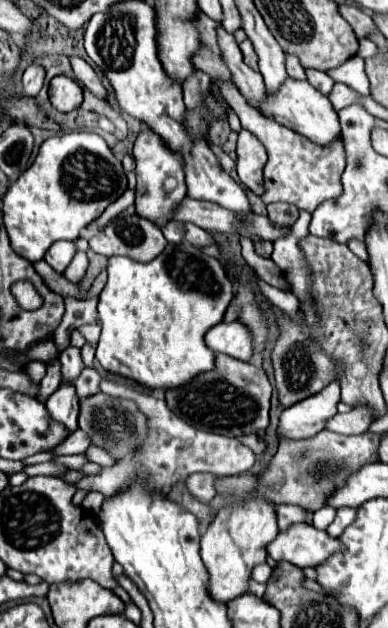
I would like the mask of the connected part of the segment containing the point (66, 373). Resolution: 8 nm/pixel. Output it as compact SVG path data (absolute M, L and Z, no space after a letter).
M68 346L60 354L60 364L62 364L62 382L74 382L84 368L84 362L80 358L80 350L74 346Z

